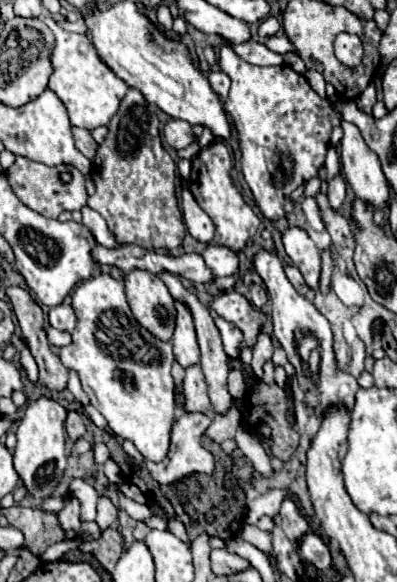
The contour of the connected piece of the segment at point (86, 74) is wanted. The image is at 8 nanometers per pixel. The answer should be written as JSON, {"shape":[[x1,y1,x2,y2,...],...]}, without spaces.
{"shape":[[52,17,44,19,46,25,52,29,56,35,56,47,52,53,52,65,54,73,50,77,48,87,60,97,60,101,66,105,70,123,74,127,84,127,88,131,108,125,110,119,116,115,116,109,120,107,120,101,124,99,128,85,118,79,98,57,94,45,86,35,80,33,68,33,56,25]]}

